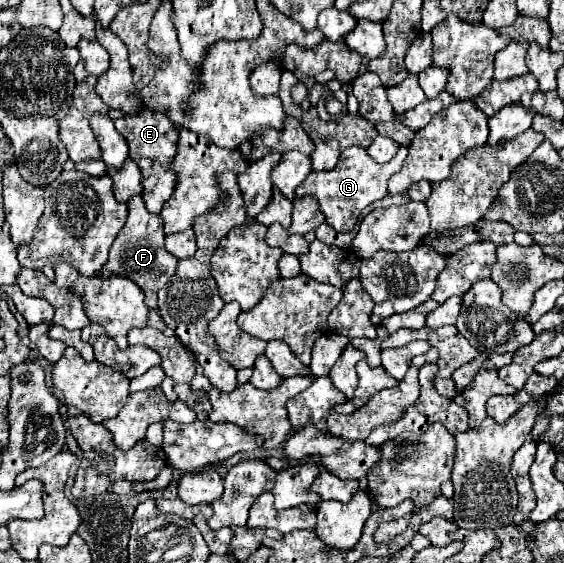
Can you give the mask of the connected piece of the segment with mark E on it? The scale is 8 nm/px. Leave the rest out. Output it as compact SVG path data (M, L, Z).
M143 107L139 115L123 115L115 121L115 129L127 139L129 145L129 157L139 165L143 175L143 201L149 211L159 213L165 201L173 195L173 189L177 185L177 177L171 171L171 161L177 153L177 139L179 131L177 125L173 125L167 115L161 115L157 111L149 111Z

